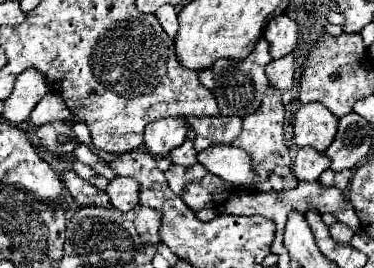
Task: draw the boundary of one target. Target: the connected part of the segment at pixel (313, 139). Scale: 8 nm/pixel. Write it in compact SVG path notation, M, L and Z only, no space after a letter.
M306 103L298 109L294 119L294 143L298 147L314 147L326 151L334 141L338 117L334 117L322 103Z

